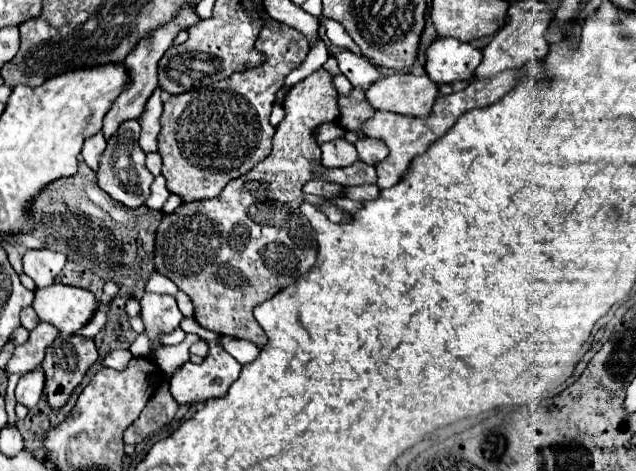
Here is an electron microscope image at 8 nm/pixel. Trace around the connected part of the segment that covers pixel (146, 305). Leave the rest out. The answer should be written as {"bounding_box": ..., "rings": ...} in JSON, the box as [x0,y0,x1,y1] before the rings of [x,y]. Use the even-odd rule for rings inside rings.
{"bounding_box":[141,292,183,340],"rings":[[[145,292],[141,298],[141,318],[145,324],[145,334],[151,340],[157,340],[159,334],[167,334],[179,328],[183,314],[173,296]]]}

